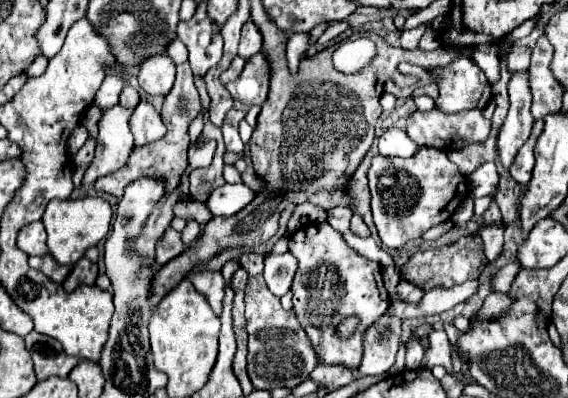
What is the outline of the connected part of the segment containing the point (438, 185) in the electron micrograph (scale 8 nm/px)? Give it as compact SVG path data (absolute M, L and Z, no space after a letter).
M419 148L411 158L375 156L369 168L371 210L381 242L389 250L399 250L409 240L421 238L431 226L451 218L467 196L467 178L447 158L445 150Z

